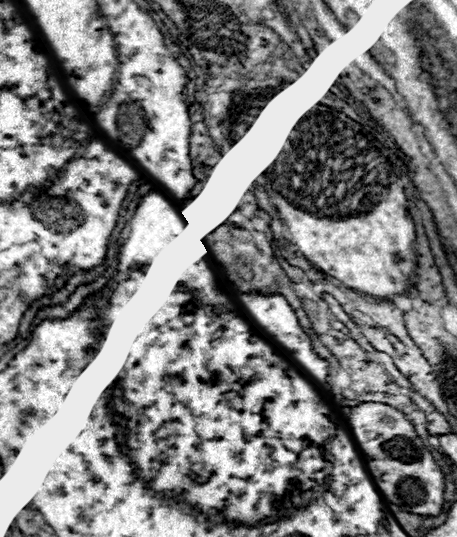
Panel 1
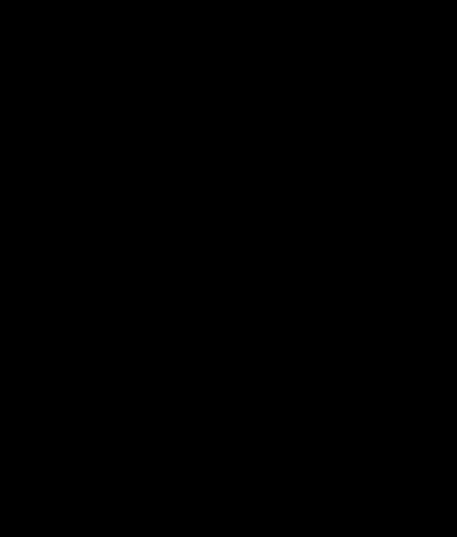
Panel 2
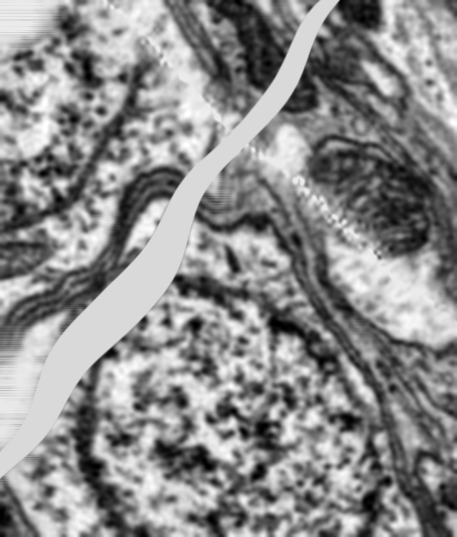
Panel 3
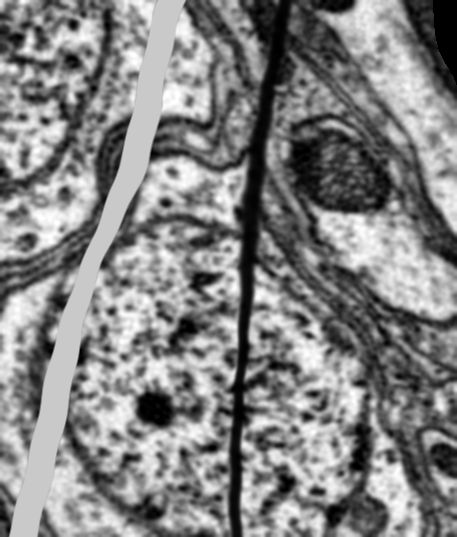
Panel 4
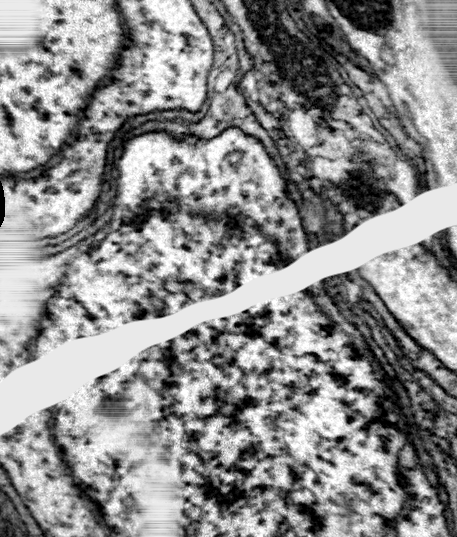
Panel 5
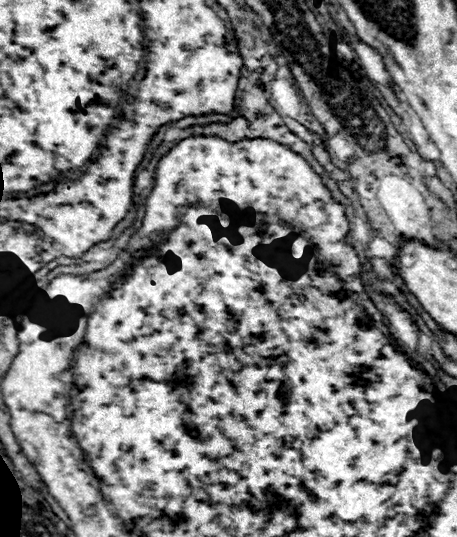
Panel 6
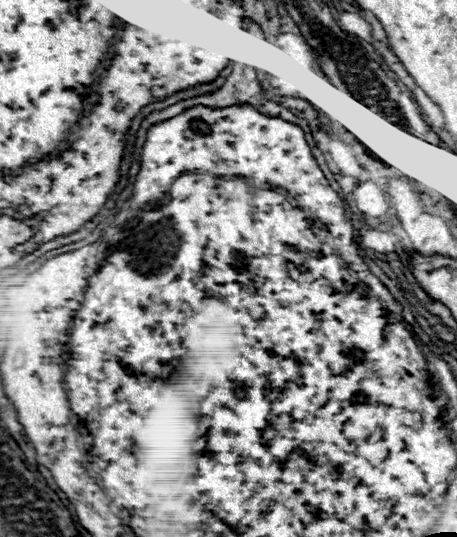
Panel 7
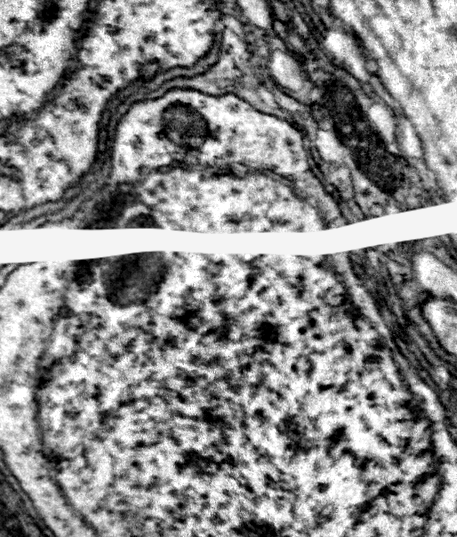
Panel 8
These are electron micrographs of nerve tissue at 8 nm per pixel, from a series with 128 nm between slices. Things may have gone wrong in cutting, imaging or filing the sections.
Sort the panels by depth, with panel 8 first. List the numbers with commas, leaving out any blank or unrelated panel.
8, 7, 6, 5, 4, 3, 1

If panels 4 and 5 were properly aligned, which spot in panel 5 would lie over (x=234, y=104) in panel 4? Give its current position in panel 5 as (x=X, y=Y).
(x=224, y=107)

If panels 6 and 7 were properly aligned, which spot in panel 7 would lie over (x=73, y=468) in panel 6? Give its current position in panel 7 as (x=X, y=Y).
(x=71, y=450)

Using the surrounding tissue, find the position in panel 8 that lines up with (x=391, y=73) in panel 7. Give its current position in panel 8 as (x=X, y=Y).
(x=368, y=94)

